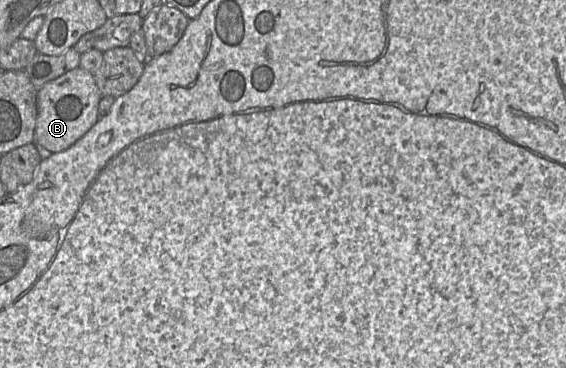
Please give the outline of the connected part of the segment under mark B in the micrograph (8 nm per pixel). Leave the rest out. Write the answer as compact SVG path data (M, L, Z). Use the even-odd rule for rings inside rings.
M81 67L70 70L47 82L37 90L37 119L34 143L43 146L51 153L68 149L98 121L100 99L101 93L93 74Z

